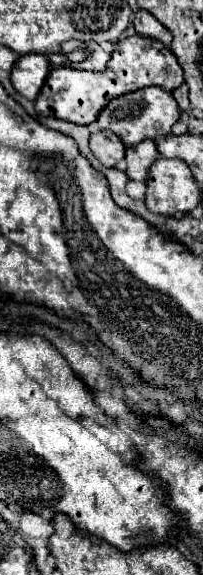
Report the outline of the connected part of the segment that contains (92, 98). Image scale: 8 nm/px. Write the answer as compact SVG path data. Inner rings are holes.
M133 35L133 37L119 41L103 73L75 71L75 69L65 69L65 67L51 69L45 81L45 87L35 101L35 109L39 115L57 117L57 119L61 117L77 125L89 125L99 117L99 111L103 111L103 107L107 107L107 103L119 95L125 95L143 87L151 87L151 85L159 85L159 87L169 85L165 89L173 91L175 89L173 85L179 87L181 83L183 83L183 69L179 67L175 55L165 45L153 39Z

